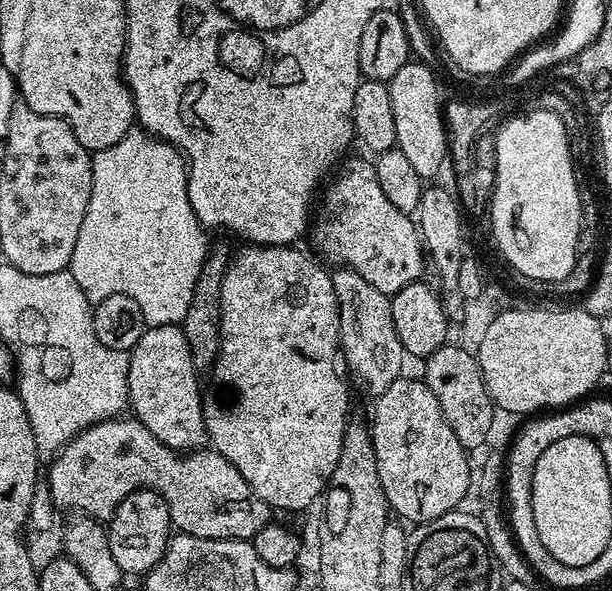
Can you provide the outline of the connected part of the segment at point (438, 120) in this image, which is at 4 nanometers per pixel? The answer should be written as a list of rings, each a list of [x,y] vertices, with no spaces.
[[[417,59],[406,62],[388,82],[390,114],[394,124],[394,143],[417,177],[429,179],[441,171],[446,159],[447,124],[443,118],[444,101],[438,98],[438,81],[434,73]]]

